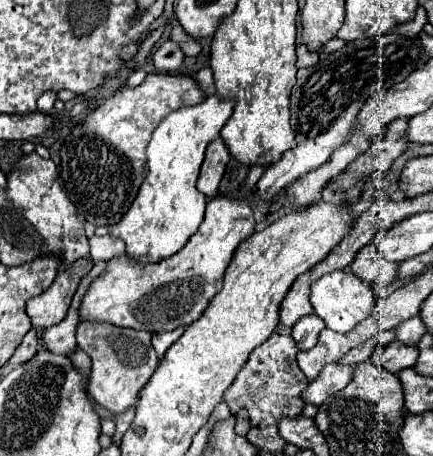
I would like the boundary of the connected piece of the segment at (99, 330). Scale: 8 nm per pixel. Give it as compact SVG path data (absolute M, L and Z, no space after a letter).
M80 323L76 331L76 341L82 351L92 359L92 379L88 393L102 409L112 415L120 415L130 407L136 407L140 391L150 381L158 367L158 355L150 343L150 333L120 329L108 323Z

